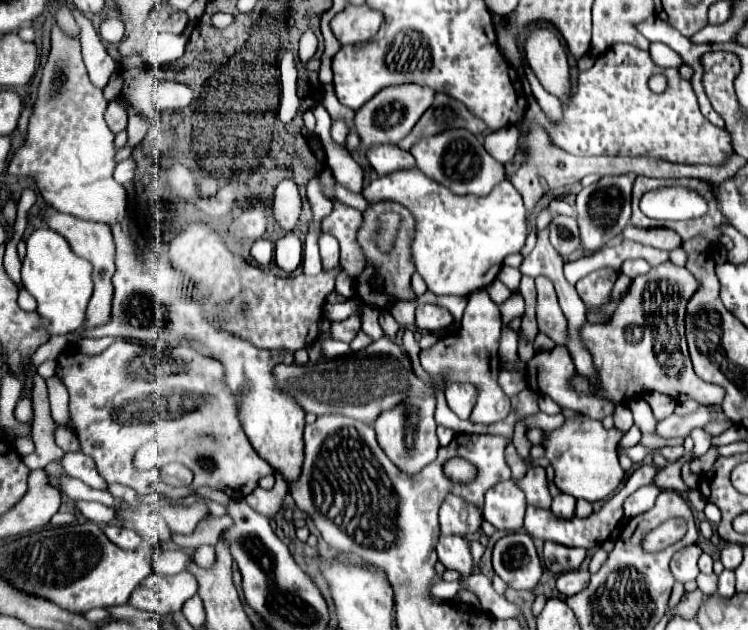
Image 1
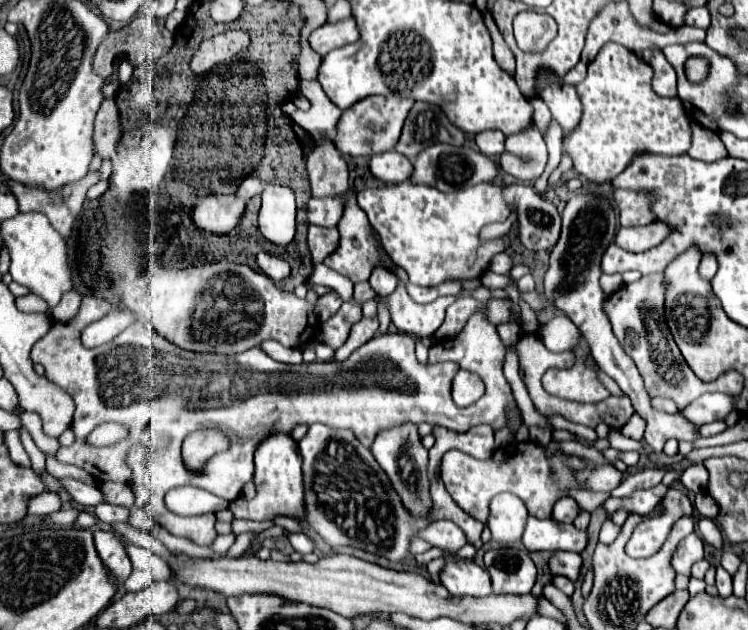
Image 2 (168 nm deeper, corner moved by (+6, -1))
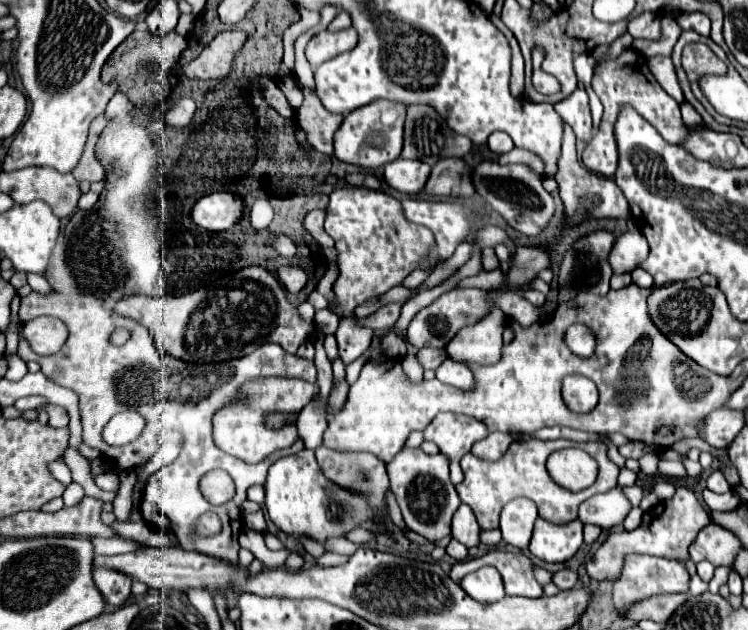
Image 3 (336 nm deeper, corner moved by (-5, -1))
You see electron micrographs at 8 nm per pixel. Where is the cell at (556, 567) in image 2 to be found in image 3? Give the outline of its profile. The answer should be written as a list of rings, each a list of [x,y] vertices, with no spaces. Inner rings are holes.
[[[677,487],[677,493],[671,499],[667,499],[665,503],[655,505],[655,509],[649,509],[643,515],[643,521],[641,521],[641,525],[637,529],[611,533],[605,539],[603,547],[587,563],[587,573],[589,573],[589,577],[593,577],[597,581],[607,581],[607,579],[615,581],[615,577],[623,571],[623,561],[625,561],[627,555],[647,553],[647,555],[655,555],[655,557],[675,559],[675,561],[685,565],[689,575],[695,575],[695,563],[689,559],[687,549],[695,541],[699,531],[709,523],[711,523],[711,519],[707,515],[705,507],[697,501],[695,493],[691,489],[687,489],[687,487]]]

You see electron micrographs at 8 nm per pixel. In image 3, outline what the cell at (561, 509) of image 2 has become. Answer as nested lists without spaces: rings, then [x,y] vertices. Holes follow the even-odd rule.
[[[615,487],[603,495],[595,495],[587,499],[579,507],[579,519],[581,523],[595,523],[601,529],[611,529],[615,525],[621,525],[631,511],[631,503],[625,497],[621,487]]]

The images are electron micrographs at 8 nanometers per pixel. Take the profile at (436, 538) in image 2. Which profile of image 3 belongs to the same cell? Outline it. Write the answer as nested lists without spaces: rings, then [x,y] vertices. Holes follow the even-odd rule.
[[[451,539],[451,543],[447,545],[447,555],[451,555],[455,561],[463,561],[467,559],[467,547],[461,545],[457,539]]]

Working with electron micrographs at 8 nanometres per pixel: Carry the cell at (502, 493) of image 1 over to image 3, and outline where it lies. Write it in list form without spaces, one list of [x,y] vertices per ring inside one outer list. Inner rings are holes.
[[[513,499],[501,511],[501,533],[503,541],[527,549],[533,533],[533,523],[537,519],[537,507],[531,499]]]

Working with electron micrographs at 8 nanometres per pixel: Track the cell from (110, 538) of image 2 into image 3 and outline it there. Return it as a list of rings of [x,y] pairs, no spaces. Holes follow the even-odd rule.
[[[97,569],[93,573],[93,579],[95,579],[95,587],[99,589],[99,593],[103,593],[103,599],[107,601],[109,611],[119,609],[127,603],[133,583],[131,577],[111,569]]]

